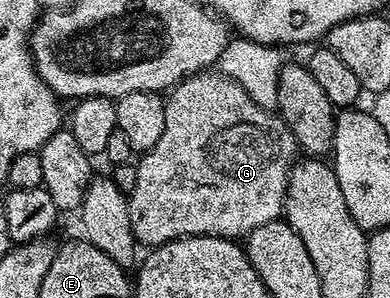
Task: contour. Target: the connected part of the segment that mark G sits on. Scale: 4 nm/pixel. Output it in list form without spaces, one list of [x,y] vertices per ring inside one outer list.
[[[210,74],[187,76],[185,80],[169,89],[168,95],[165,97],[164,134],[160,134],[160,142],[156,142],[156,146],[152,146],[137,157],[138,169],[134,172],[134,189],[129,189],[128,199],[134,239],[139,245],[150,244],[146,246],[157,246],[179,240],[185,236],[245,238],[250,235],[252,230],[256,230],[256,226],[264,226],[264,222],[272,222],[283,215],[286,207],[288,173],[292,167],[292,161],[300,152],[296,138],[290,133],[289,126],[283,122],[281,116],[262,108],[256,102],[252,102],[252,98],[248,94],[248,90],[244,90],[244,86],[240,86],[234,80],[221,74],[215,74],[215,76],[206,75]]]

